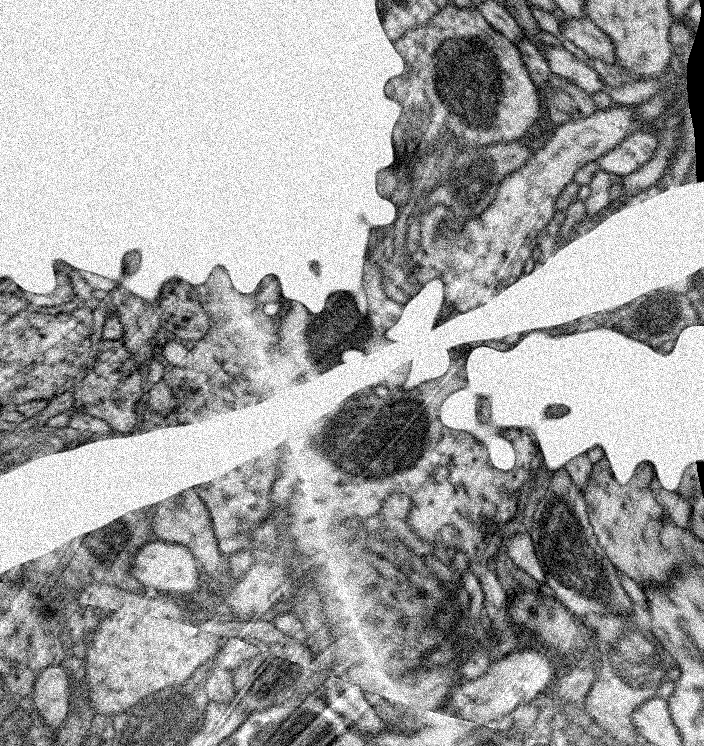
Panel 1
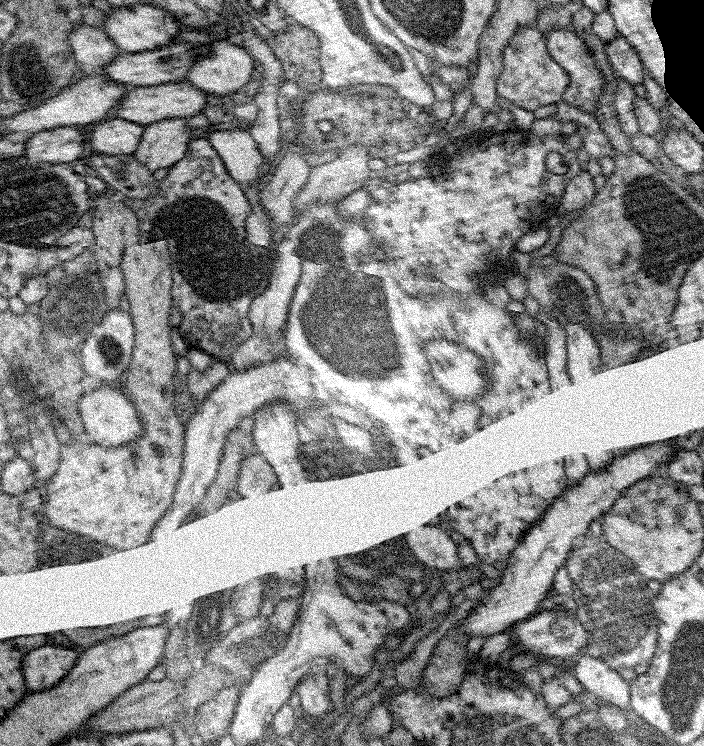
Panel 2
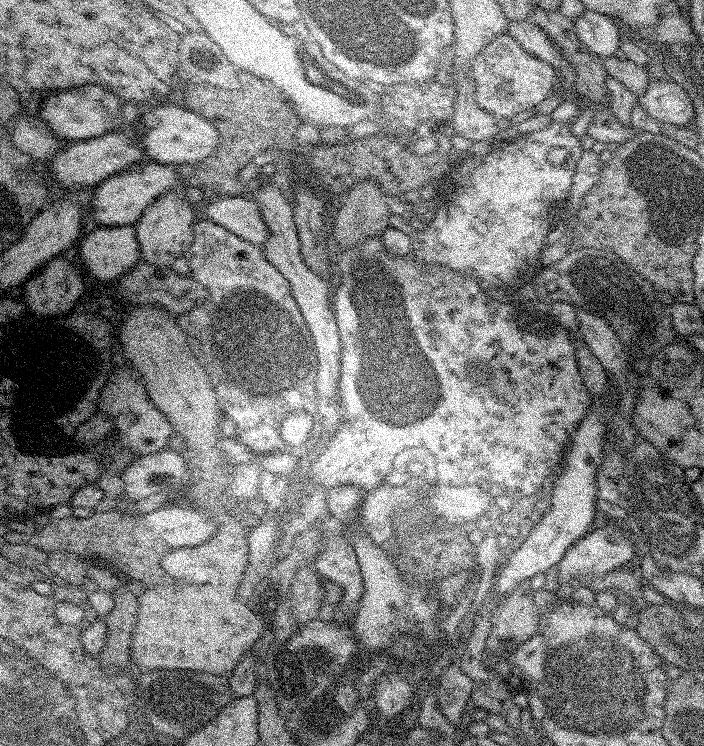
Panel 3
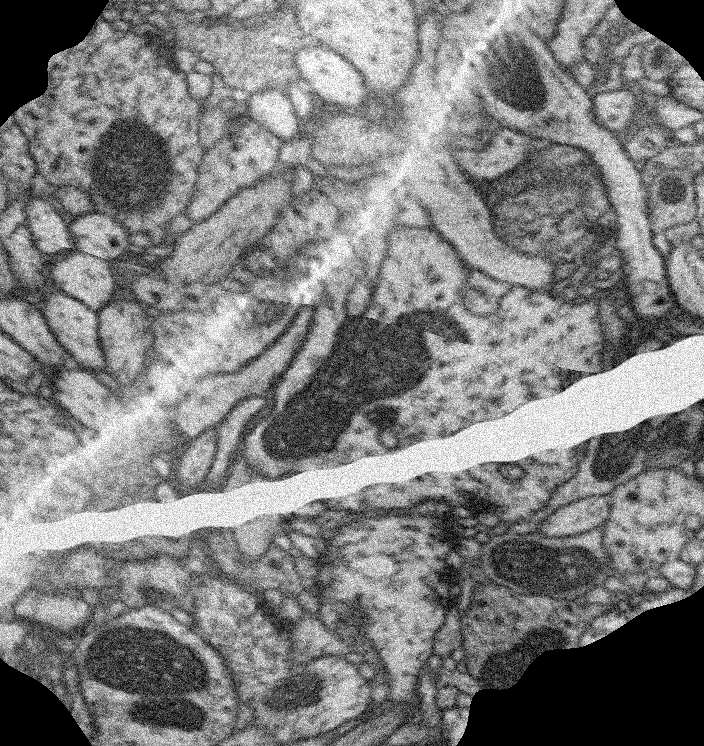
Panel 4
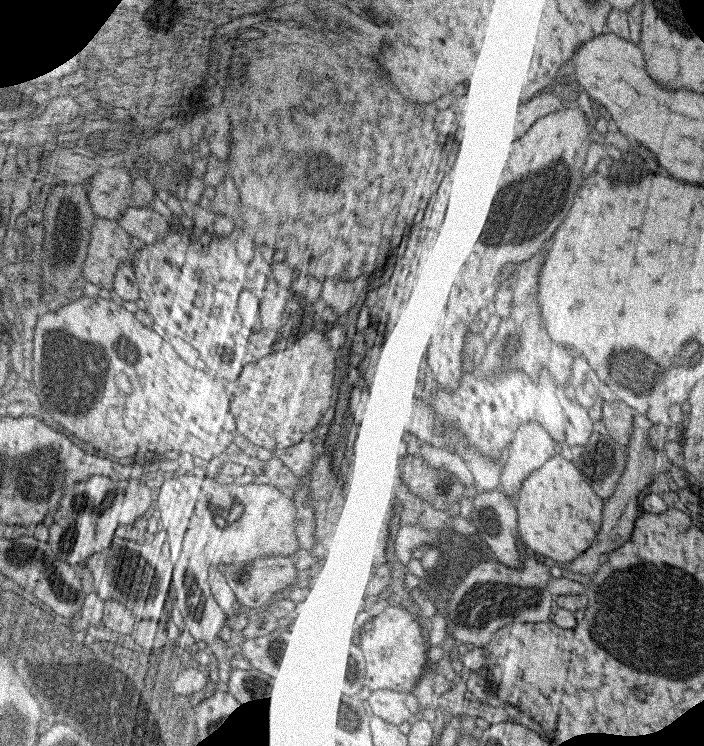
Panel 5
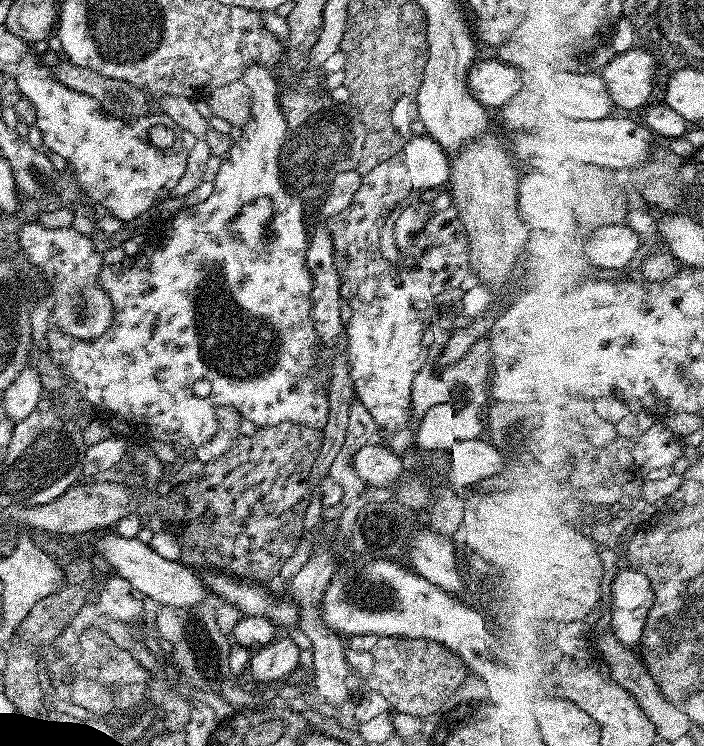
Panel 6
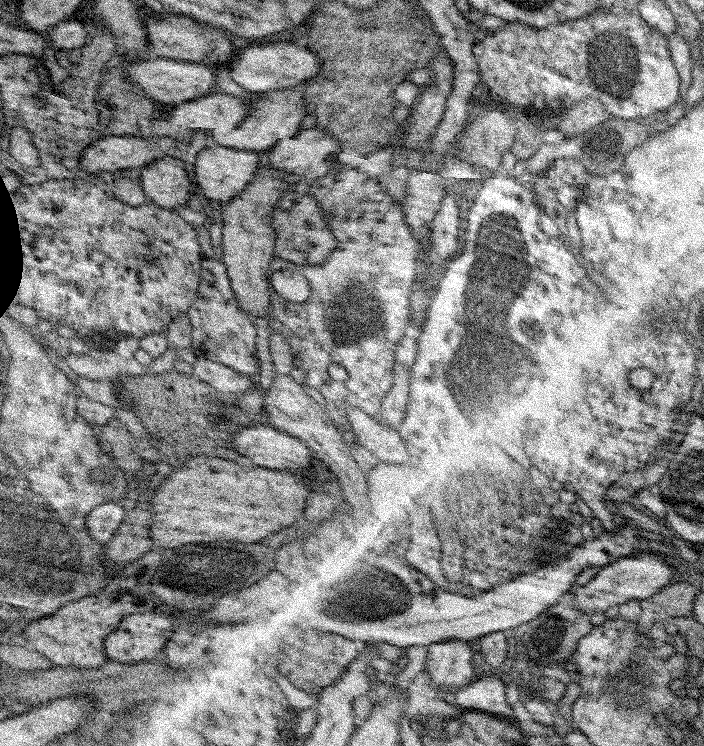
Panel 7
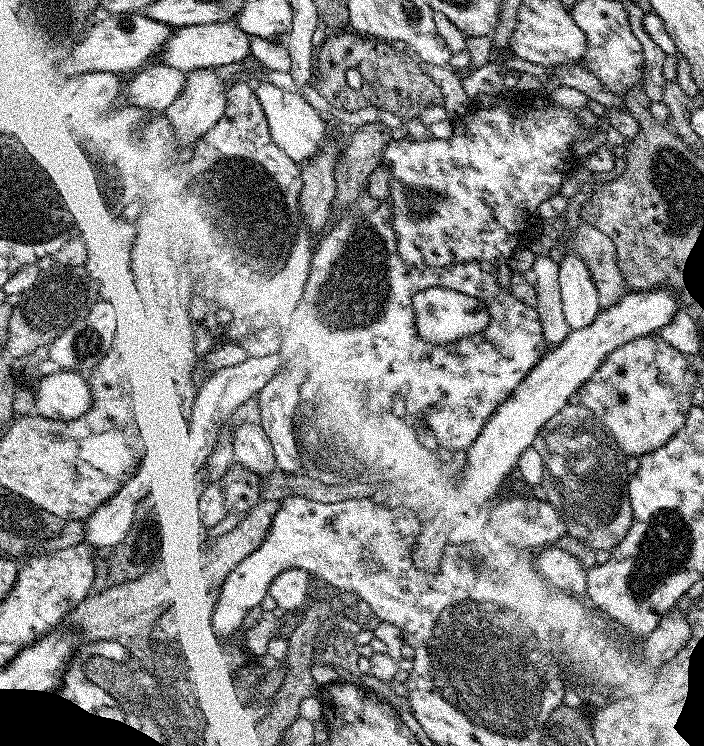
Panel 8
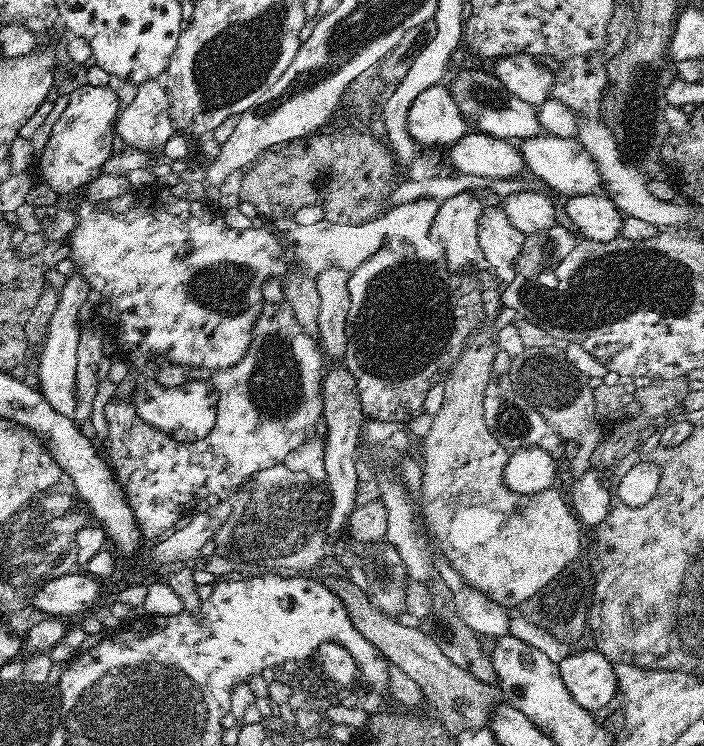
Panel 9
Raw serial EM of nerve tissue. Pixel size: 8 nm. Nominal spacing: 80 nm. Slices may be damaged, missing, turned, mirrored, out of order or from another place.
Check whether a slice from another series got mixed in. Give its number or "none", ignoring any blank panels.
5

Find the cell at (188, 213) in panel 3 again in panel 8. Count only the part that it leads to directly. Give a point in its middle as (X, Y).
(200, 111)

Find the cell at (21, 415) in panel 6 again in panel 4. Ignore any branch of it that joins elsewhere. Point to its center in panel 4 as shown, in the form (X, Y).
(582, 515)

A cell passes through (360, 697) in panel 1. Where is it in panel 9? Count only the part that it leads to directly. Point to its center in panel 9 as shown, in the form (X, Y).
(367, 523)

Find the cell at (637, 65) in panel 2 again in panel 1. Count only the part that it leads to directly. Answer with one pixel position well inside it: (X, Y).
(564, 63)

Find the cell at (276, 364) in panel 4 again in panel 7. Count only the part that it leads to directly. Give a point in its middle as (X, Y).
(426, 197)

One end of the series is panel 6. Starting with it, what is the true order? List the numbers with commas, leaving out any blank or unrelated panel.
6, 1, 7, 4, 3, 2, 8, 9

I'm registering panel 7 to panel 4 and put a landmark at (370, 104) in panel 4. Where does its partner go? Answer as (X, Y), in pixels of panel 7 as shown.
(304, 457)

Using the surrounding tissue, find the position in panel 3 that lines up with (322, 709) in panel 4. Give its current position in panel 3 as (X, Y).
(516, 69)

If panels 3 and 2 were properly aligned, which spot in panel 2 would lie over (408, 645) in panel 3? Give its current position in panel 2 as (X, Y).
(341, 662)

